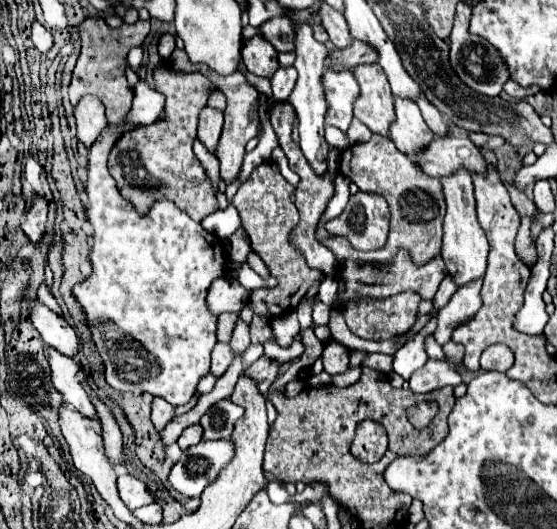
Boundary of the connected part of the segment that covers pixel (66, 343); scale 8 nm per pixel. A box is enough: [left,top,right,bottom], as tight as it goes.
[30,301,80,359]

